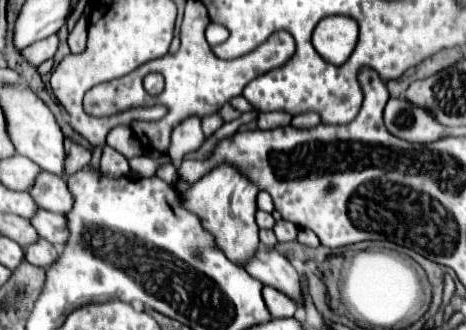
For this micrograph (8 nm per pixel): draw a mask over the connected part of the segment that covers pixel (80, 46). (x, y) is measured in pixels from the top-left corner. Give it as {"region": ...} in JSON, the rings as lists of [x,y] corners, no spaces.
{"region":[[[80,16],[76,26],[72,28],[72,32],[68,34],[68,46],[70,46],[70,50],[74,54],[84,52],[84,46],[86,46],[86,28],[88,28],[88,22],[86,22],[84,16]]]}

